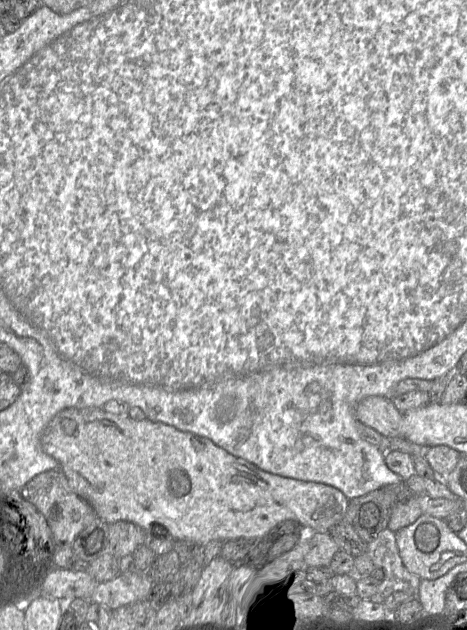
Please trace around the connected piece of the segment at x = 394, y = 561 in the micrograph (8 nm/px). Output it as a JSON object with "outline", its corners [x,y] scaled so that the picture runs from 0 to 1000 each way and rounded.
{"outline":[[[831,838],[816,843],[786,868],[782,878],[805,902],[818,902],[822,917],[807,940],[790,951],[801,957],[820,957],[839,941],[861,938],[891,943],[901,919],[865,898],[848,863],[848,846]]]}

